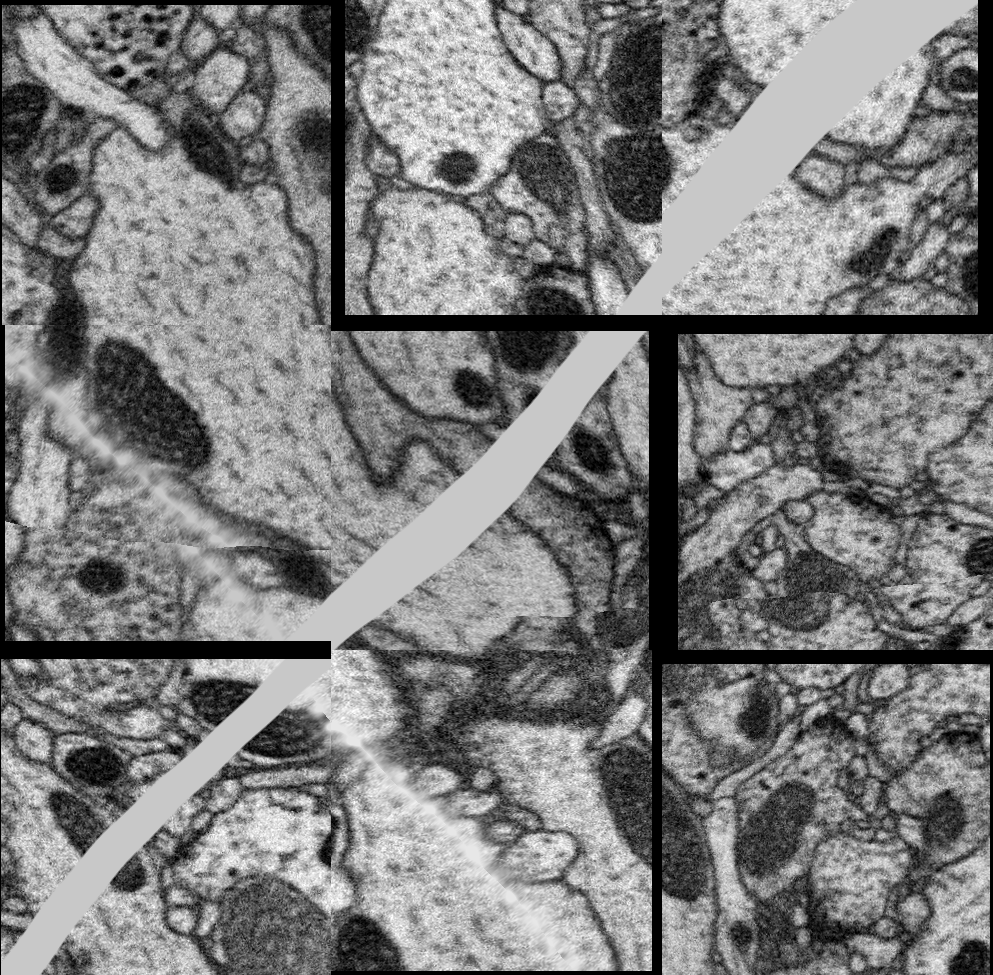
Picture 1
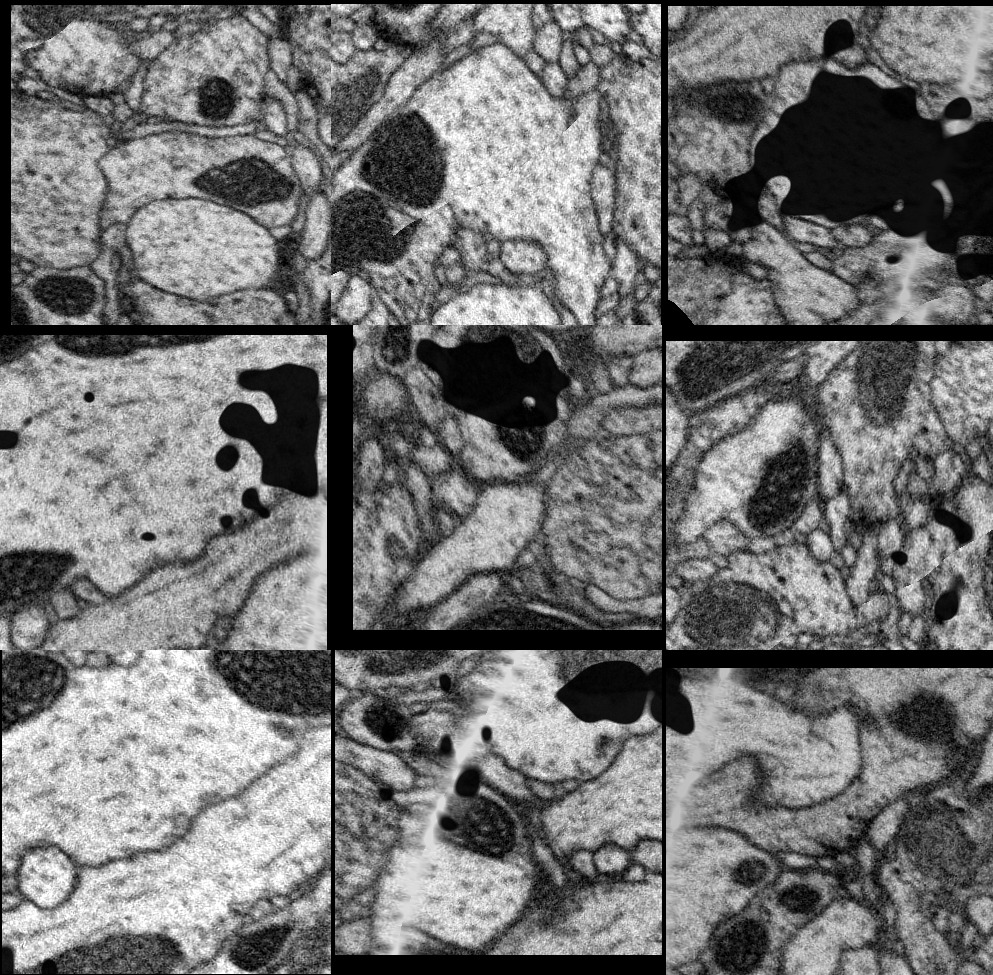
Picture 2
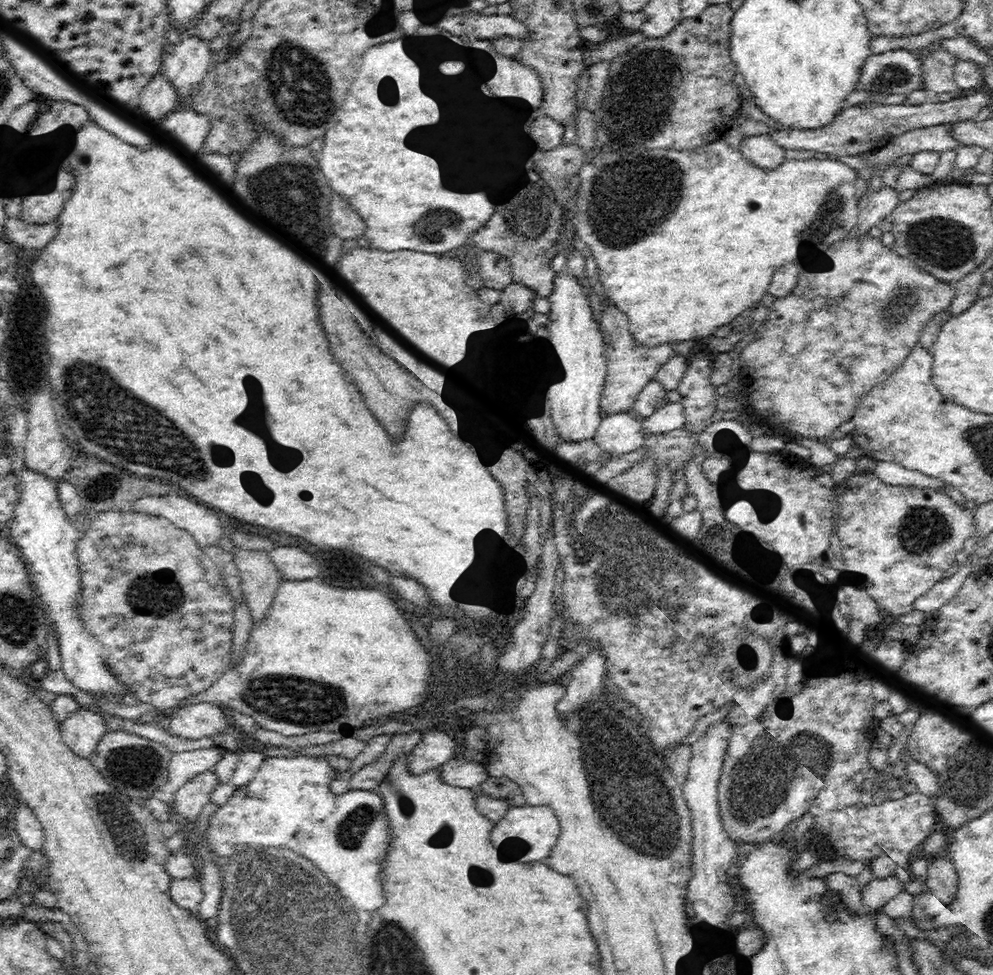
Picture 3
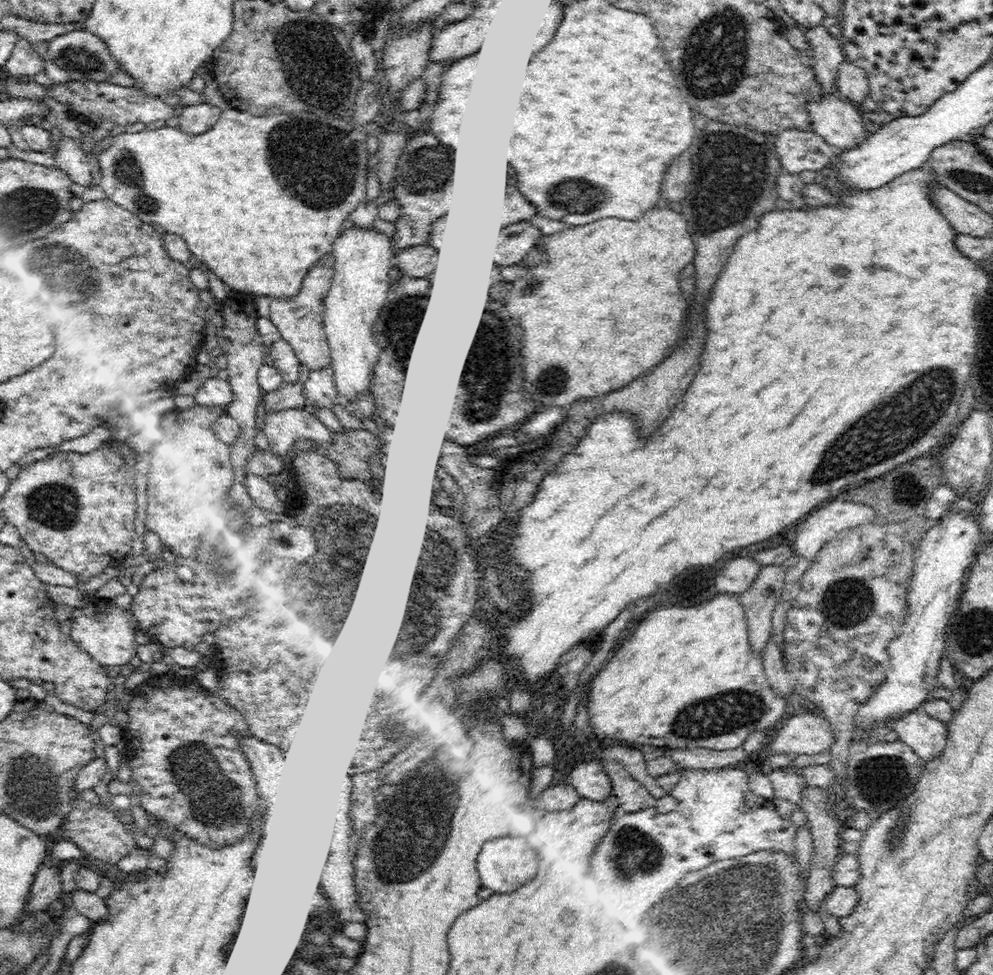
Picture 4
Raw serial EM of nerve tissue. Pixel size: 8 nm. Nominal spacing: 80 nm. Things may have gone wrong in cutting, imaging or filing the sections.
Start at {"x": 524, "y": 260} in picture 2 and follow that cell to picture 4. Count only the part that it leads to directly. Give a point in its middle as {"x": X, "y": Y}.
{"x": 196, "y": 119}

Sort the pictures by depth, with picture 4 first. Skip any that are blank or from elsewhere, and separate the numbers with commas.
4, 3, 1, 2

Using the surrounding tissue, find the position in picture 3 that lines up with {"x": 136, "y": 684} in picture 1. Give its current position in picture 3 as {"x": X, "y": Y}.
{"x": 192, "y": 679}

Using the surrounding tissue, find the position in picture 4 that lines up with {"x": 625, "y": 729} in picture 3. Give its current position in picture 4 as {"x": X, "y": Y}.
{"x": 419, "y": 768}

